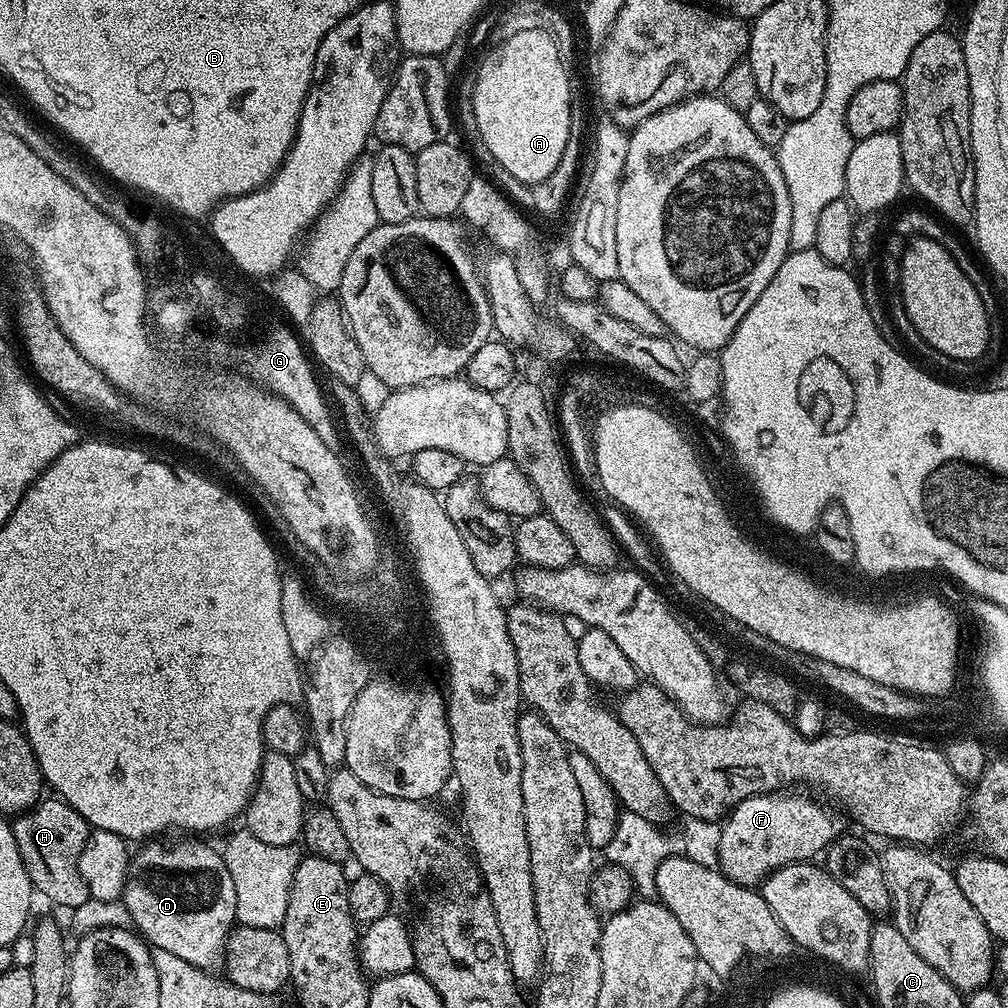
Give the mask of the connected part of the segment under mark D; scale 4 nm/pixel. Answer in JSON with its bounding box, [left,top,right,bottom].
[122,838,237,974]

